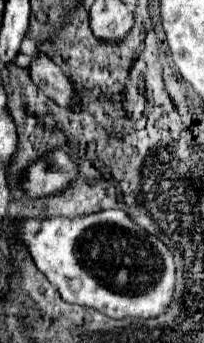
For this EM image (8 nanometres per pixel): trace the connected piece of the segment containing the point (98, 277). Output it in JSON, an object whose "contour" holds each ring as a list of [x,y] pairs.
{"contour":[[[104,210],[84,218],[28,218],[20,230],[24,244],[28,246],[38,270],[58,288],[62,300],[96,308],[112,318],[152,318],[164,312],[172,302],[176,284],[176,266],[172,252],[152,234],[134,224],[122,210]]]}

